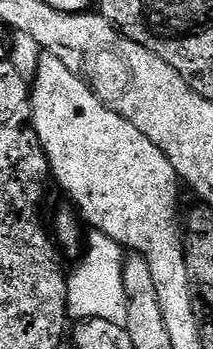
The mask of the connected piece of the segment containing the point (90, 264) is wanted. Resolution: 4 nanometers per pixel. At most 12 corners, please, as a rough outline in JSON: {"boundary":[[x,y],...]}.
{"boundary":[[88,232],[68,276],[74,320],[127,321],[126,252]]}

